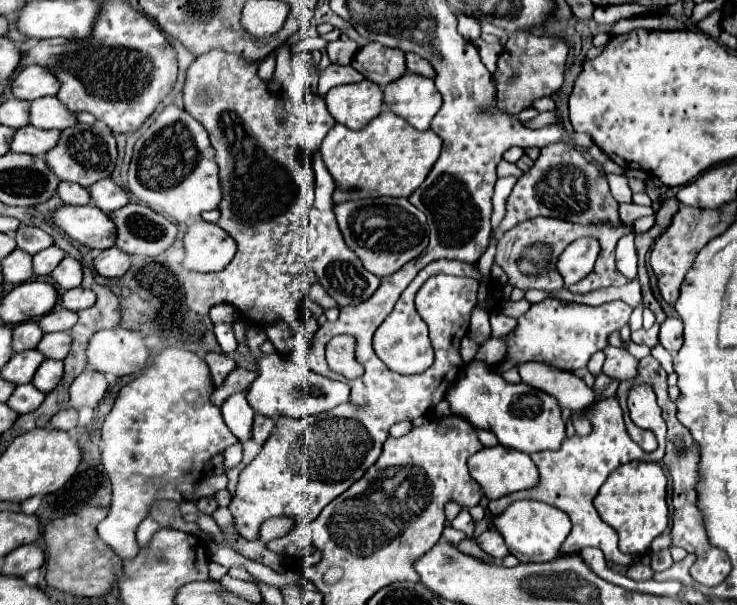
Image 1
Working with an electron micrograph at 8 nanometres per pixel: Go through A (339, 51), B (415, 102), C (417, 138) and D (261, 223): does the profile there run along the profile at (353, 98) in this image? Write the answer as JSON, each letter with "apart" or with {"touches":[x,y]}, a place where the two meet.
{"A":"apart","B":{"touches":[382,98]},"C":{"touches":[351,128]},"D":{"touches":[329,111]}}

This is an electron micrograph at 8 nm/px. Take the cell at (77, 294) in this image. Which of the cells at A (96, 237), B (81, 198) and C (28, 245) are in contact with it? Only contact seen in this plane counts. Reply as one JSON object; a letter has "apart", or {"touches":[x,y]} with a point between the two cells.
{"A":"apart","B":"apart","C":"apart"}

